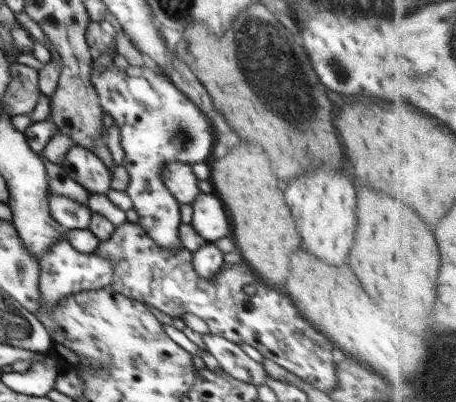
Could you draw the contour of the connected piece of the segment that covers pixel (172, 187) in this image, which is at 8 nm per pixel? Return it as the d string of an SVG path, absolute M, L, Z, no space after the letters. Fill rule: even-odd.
M169 163L163 167L163 184L180 203L193 203L197 194L201 193L199 180L193 174L191 164Z

